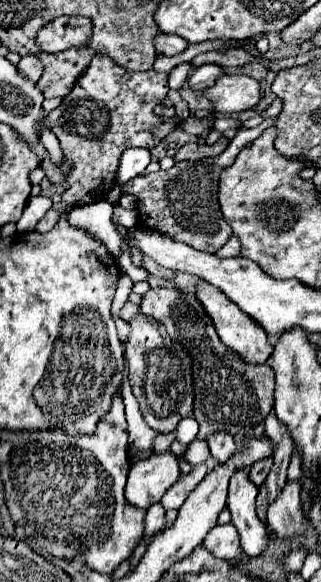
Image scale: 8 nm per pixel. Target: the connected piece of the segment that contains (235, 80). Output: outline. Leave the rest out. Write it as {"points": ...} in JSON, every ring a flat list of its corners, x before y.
{"points":[[224,74,216,80,214,88,208,88,204,92,214,104,214,110,222,114,252,110,260,102,258,80,244,74]]}

